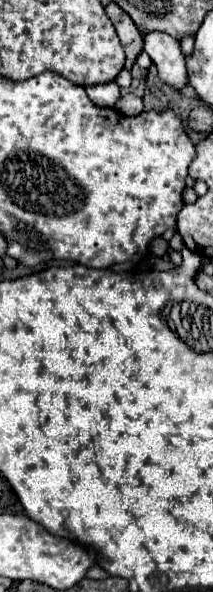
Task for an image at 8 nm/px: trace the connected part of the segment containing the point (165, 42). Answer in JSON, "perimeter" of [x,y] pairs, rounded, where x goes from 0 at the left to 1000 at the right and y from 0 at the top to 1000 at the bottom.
{"perimeter":[[[704,56],[676,63],[676,86],[742,113],[742,130],[808,150],[864,150],[883,144],[873,103],[854,100],[845,73],[779,56]]]}

